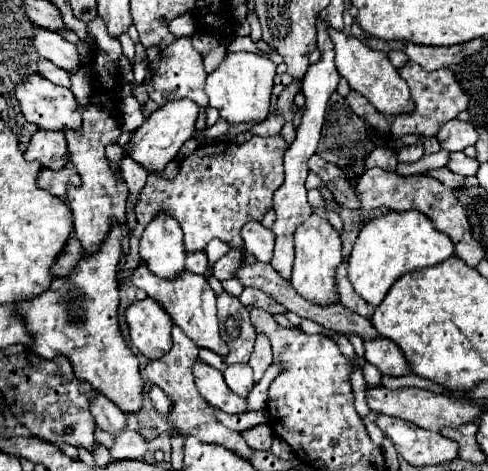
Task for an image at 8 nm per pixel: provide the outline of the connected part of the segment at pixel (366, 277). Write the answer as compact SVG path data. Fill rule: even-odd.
M417 210L389 212L385 216L369 220L361 228L349 258L349 280L355 292L365 302L369 302L371 306L379 306L389 288L405 272L413 272L417 268L443 262L451 258L453 252L455 252L453 242L443 232L437 232L433 222L429 222L425 214Z

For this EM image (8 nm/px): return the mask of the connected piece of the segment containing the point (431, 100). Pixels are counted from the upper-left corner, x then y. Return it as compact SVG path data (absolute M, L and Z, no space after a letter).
M407 64L403 70L399 70L399 74L405 78L405 82L409 84L411 88L411 96L413 96L413 102L415 102L415 112L409 114L409 116L381 116L363 96L359 96L357 92L351 90L351 94L347 96L347 102L351 106L351 110L365 118L367 122L371 122L381 134L387 136L387 140L397 140L405 134L417 134L417 136L435 136L439 132L439 128L457 118L459 112L467 110L469 106L469 96L461 90L461 86L457 84L457 80L453 78L451 70L449 68L439 68L439 70L433 70L433 72L427 72L423 70L419 64Z

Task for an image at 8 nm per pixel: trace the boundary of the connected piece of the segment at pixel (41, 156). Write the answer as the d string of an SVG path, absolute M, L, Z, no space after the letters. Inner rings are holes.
M37 130L29 142L25 158L29 162L37 160L45 168L51 168L51 170L63 168L67 164L65 134L63 132L51 132L51 130Z

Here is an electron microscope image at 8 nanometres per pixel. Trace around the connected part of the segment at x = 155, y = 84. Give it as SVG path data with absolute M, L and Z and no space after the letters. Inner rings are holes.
M177 38L169 48L165 48L159 58L149 64L147 76L145 76L145 88L149 92L149 98L159 104L171 102L171 100L181 100L189 98L193 100L199 108L209 106L209 98L203 90L205 86L205 70L203 70L203 58L201 54L191 46L191 38Z

